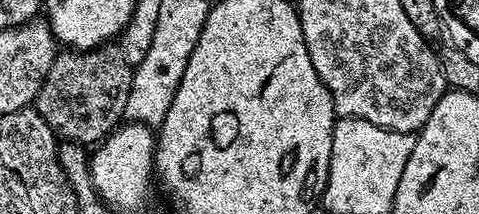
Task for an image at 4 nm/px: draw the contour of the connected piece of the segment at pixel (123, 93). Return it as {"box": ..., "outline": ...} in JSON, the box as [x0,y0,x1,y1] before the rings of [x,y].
{"box":[33,45,133,145],"outline":[[[118,45],[94,47],[92,51],[63,49],[49,65],[49,73],[33,107],[60,140],[98,145],[124,122],[133,69]]]}

